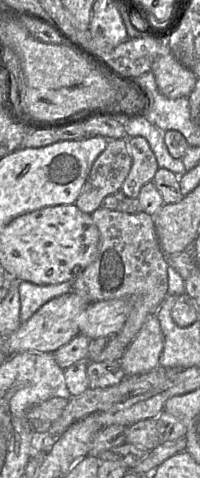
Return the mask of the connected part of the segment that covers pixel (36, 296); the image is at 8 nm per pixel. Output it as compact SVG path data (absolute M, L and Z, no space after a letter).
M21 281L18 286L20 295L20 322L24 323L45 303L63 294L72 292L73 282L52 285L36 285Z

